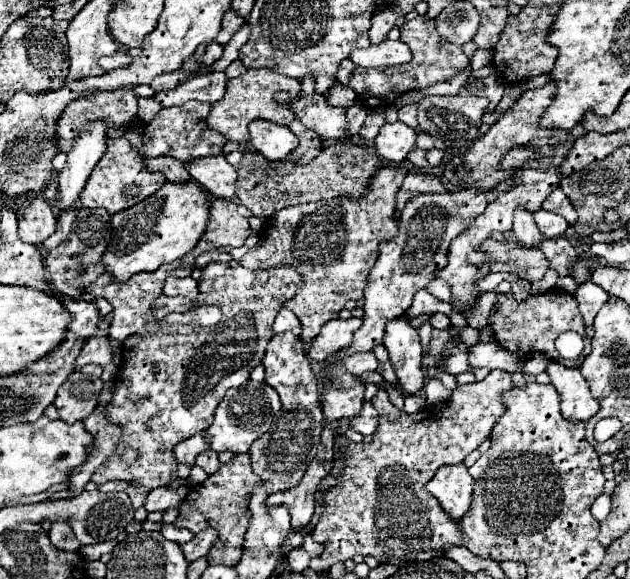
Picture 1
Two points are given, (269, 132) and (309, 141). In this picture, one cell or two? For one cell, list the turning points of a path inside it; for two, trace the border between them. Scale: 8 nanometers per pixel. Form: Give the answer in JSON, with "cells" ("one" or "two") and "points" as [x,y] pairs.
{"cells":"two","points":[[288,126],[290,131],[295,133],[299,139],[298,146],[290,153],[289,158]]}

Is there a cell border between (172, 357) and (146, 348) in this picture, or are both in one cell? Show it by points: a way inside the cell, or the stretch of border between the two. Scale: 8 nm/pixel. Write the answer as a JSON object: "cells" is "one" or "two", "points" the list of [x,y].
{"cells":"one","points":[[150,352]]}

